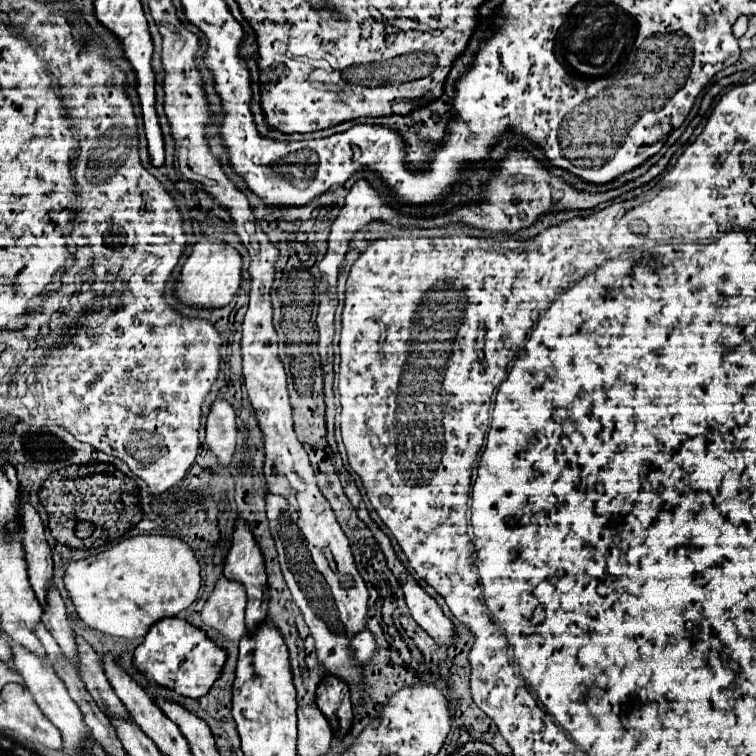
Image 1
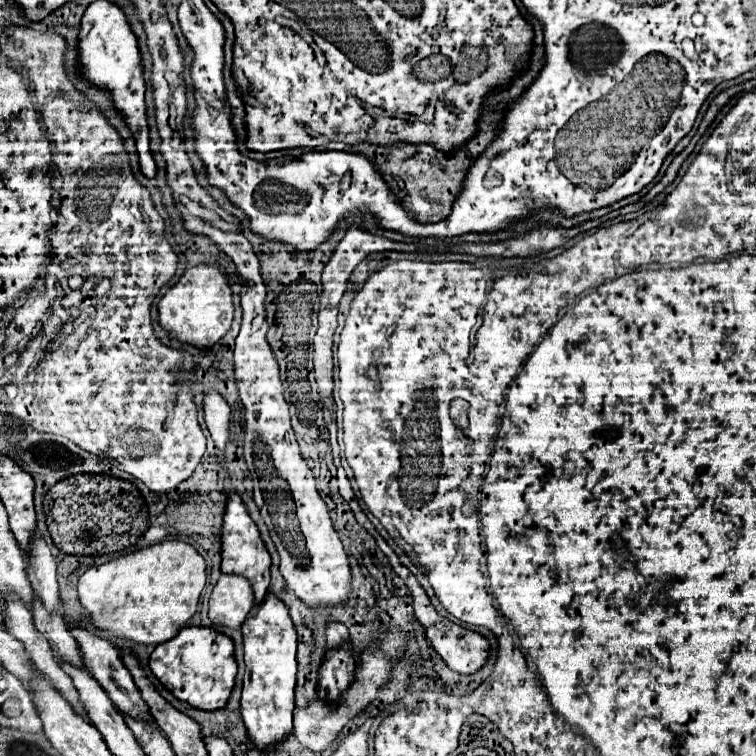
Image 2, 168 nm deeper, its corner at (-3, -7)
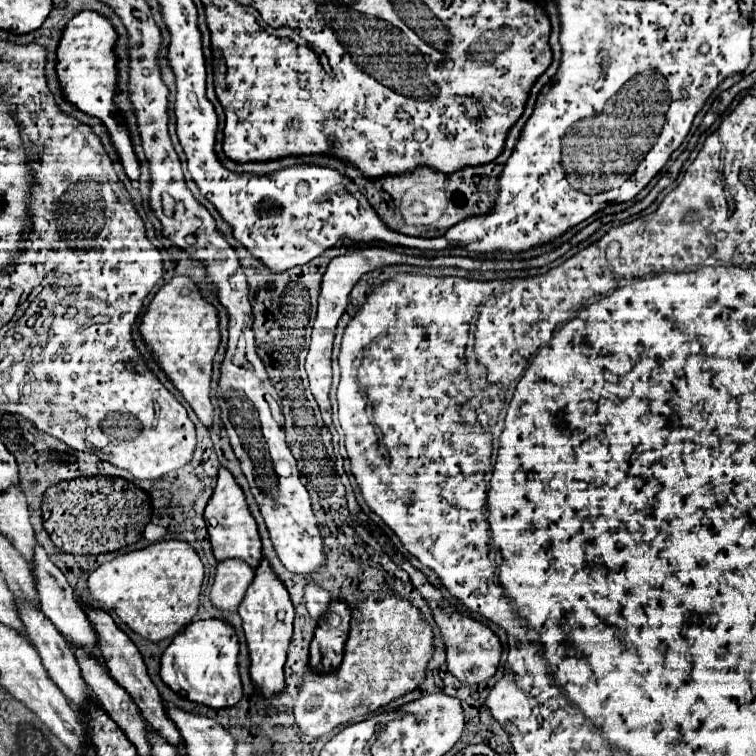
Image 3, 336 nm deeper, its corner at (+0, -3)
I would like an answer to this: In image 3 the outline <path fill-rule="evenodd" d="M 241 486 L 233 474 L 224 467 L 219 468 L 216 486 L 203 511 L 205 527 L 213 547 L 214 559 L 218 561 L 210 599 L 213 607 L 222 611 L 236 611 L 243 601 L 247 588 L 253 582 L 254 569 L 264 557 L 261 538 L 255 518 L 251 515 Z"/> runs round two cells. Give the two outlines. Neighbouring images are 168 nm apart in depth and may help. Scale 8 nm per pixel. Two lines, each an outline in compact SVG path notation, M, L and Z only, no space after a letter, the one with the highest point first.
M224 467L219 468L216 486L205 506L203 518L211 541L210 546L213 547L214 559L218 562L238 559L245 561L246 564L255 569L259 567L259 562L264 557L261 547L262 541L257 531L257 523L255 523L255 518L251 515L243 493L233 474Z
M238 559L218 562L216 568L210 602L222 611L236 611L253 582L254 569Z

